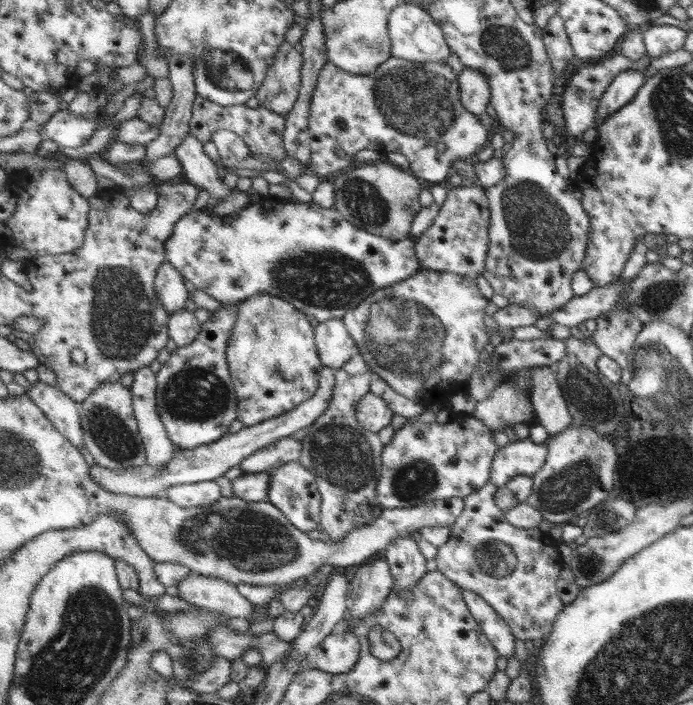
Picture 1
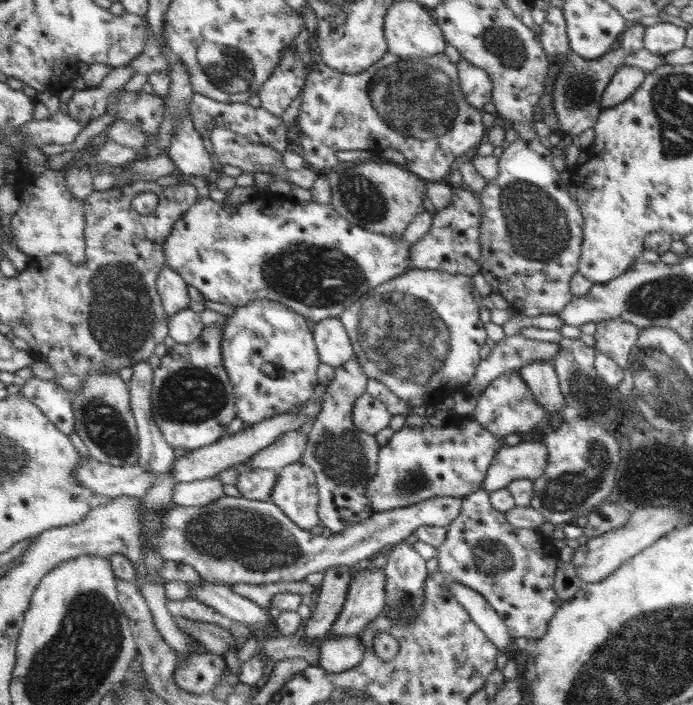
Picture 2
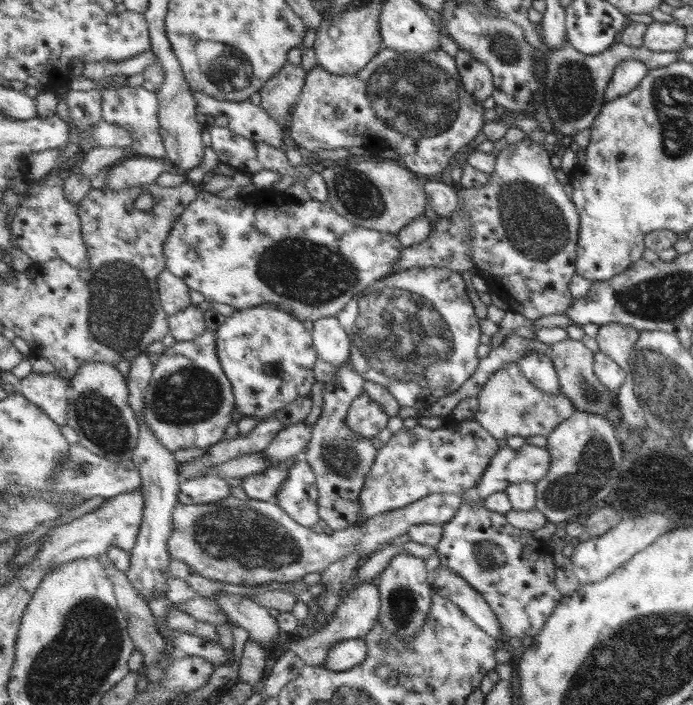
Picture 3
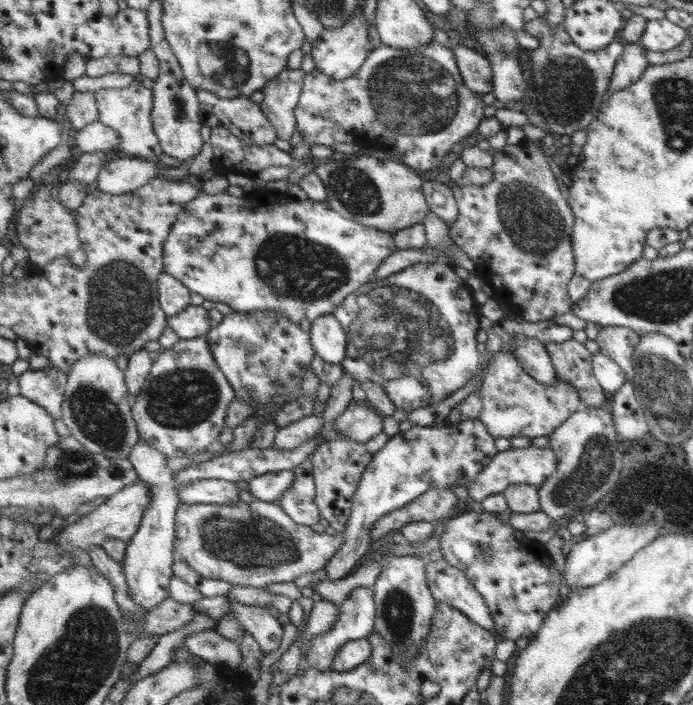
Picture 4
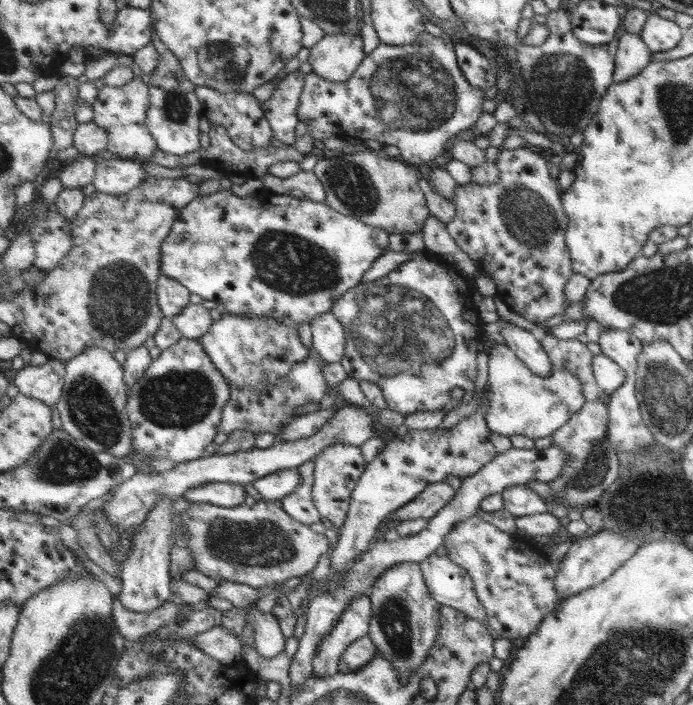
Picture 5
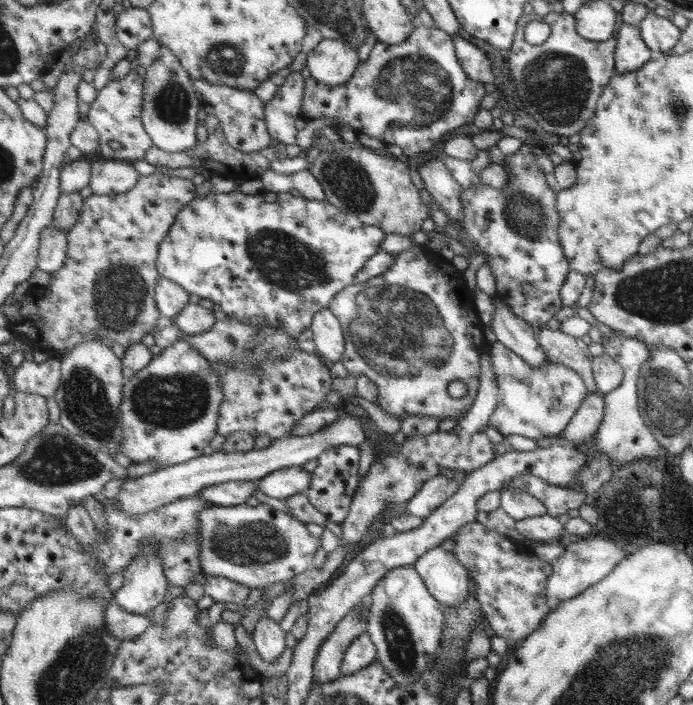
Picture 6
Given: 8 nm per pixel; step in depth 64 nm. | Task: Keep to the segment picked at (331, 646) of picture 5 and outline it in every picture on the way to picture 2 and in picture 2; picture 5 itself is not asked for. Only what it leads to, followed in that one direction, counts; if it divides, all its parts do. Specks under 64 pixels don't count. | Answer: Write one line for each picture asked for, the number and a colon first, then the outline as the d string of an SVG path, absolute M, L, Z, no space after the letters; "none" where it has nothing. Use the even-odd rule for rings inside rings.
2: M359 572L355 576L355 580L351 582L349 588L349 598L345 602L345 608L341 610L341 616L337 618L337 624L333 626L333 630L325 636L325 638L299 638L299 636L283 636L283 634L273 634L271 638L259 638L259 646L265 658L281 662L287 658L305 658L311 662L311 666L321 668L321 656L323 656L323 644L331 638L337 636L363 636L365 630L387 610L387 574L383 572Z
3: M375 580L373 584L361 584L361 586L353 586L349 588L349 592L343 596L341 604L337 606L333 618L329 620L329 624L309 636L309 638L283 638L279 642L279 646L275 650L283 650L281 646L285 646L285 650L293 650L297 652L307 666L315 666L315 668L327 668L327 660L329 660L329 652L347 640L363 640L369 636L369 632L379 624L379 614L381 614L381 592L379 592L379 580Z
4: M355 588L347 600L341 606L341 614L337 624L333 626L331 632L321 634L319 638L313 640L311 644L311 654L309 654L309 664L311 668L317 668L321 672L335 672L335 658L353 640L369 638L375 632L375 620L377 620L377 604L375 604L375 592L369 592L367 588Z

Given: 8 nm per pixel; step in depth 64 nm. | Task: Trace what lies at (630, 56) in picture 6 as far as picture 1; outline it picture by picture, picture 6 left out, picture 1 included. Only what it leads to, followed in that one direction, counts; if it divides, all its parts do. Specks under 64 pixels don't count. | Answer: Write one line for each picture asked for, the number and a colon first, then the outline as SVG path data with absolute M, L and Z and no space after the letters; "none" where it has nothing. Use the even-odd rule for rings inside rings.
1: M621 70L605 88L601 100L599 100L599 108L597 108L597 118L605 118L609 114L613 114L615 110L619 110L621 106L629 104L633 100L633 96L637 94L637 90L645 84L645 76L639 70Z
2: M625 64L621 66L613 78L609 80L605 92L603 92L603 98L601 98L601 108L605 106L615 106L619 102L623 102L625 98L629 98L637 86L641 86L641 82L645 80L645 70L637 68L637 66L631 66L631 64Z
3: M627 58L621 60L619 66L613 70L611 80L607 82L607 90L605 90L605 102L619 98L623 94L627 94L629 90L633 90L647 74L647 66L635 58Z
4: M623 40L621 54L613 66L613 76L607 82L607 94L613 90L627 88L629 84L637 82L647 68L647 50L641 46L639 40Z
5: M621 28L621 38L617 40L617 50L613 56L615 68L609 82L623 82L633 78L637 72L641 72L649 62L653 60L653 54L645 48L643 40L635 32L627 32Z

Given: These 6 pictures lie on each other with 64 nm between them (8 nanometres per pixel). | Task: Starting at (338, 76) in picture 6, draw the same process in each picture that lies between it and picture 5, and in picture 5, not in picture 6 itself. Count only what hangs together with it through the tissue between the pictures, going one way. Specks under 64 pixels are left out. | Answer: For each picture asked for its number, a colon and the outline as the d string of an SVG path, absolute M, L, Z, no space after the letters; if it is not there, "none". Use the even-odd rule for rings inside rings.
5: M337 34L337 36L325 36L313 50L309 50L309 64L313 72L317 72L321 78L329 82L349 82L359 66L365 62L363 54L363 40L349 36L349 34Z

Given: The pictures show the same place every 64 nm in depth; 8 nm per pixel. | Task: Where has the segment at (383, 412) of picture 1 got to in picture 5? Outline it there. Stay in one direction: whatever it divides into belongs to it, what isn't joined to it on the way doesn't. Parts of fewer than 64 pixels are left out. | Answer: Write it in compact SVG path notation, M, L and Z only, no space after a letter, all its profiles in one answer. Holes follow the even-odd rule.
M345 406L345 408L337 410L333 416L333 422L329 422L329 426L325 426L325 430L321 430L313 438L305 438L305 440L275 438L275 444L267 450L253 448L253 450L237 452L237 454L215 454L209 458L199 458L193 462L175 464L175 468L171 468L169 472L161 472L161 474L135 474L131 480L115 486L115 490L113 490L115 496L111 502L103 504L103 510L109 514L111 524L115 528L131 530L135 526L143 526L145 520L149 518L149 514L159 504L163 504L165 500L177 502L185 494L197 490L197 486L217 484L217 482L245 486L249 482L253 484L261 478L267 478L269 474L277 474L279 470L297 470L305 462L315 462L315 458L321 456L321 452L325 452L329 446L335 446L335 444L361 446L369 438L375 438L375 428L373 428L371 420L373 418L367 412L363 412L355 406Z

